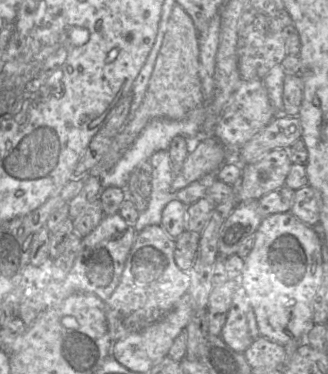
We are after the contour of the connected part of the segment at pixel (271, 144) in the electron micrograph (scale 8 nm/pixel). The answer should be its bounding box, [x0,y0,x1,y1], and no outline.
[240,113,302,163]

